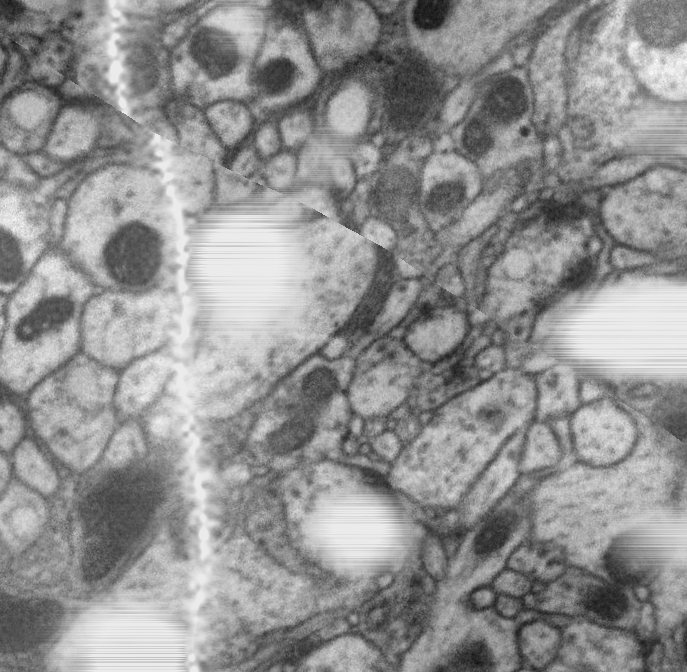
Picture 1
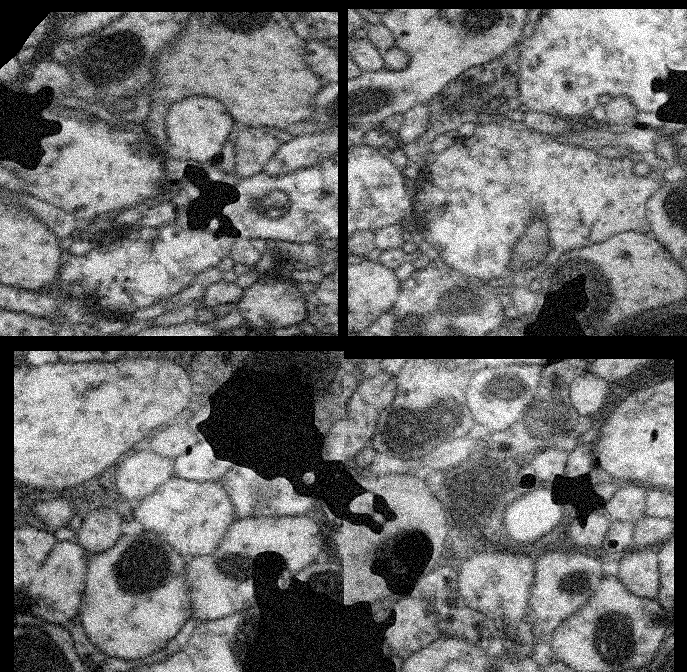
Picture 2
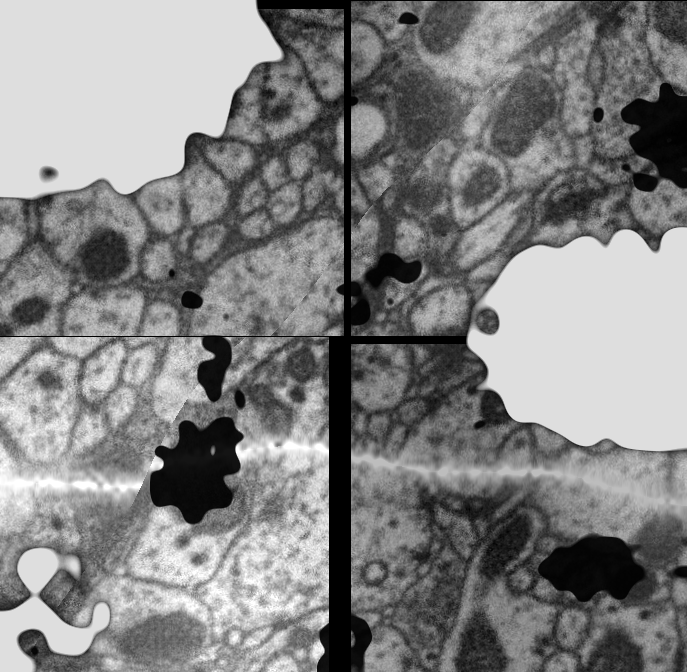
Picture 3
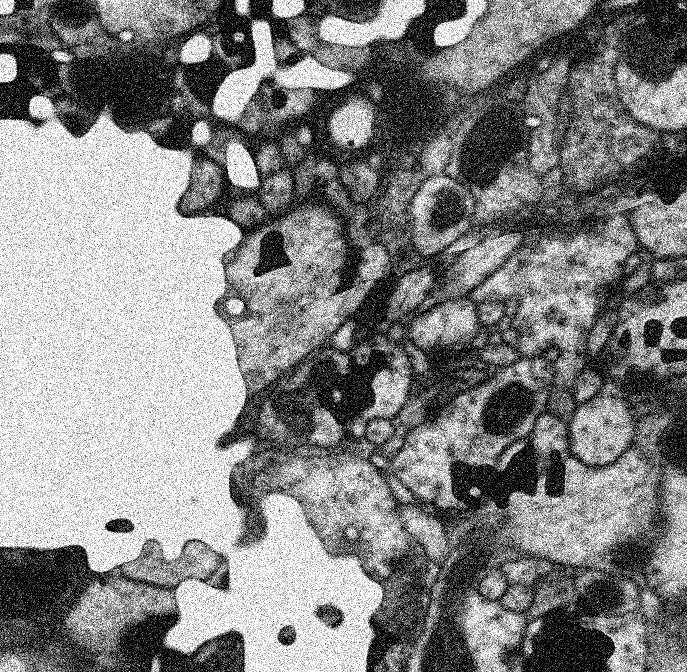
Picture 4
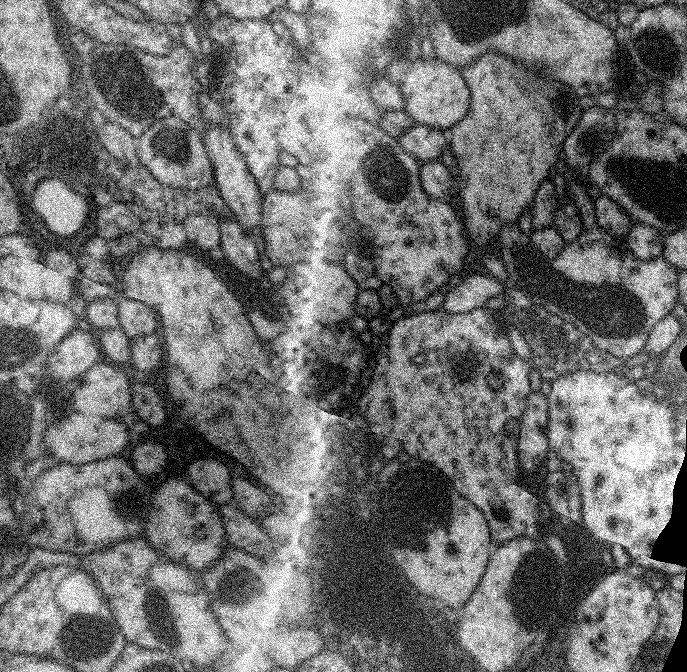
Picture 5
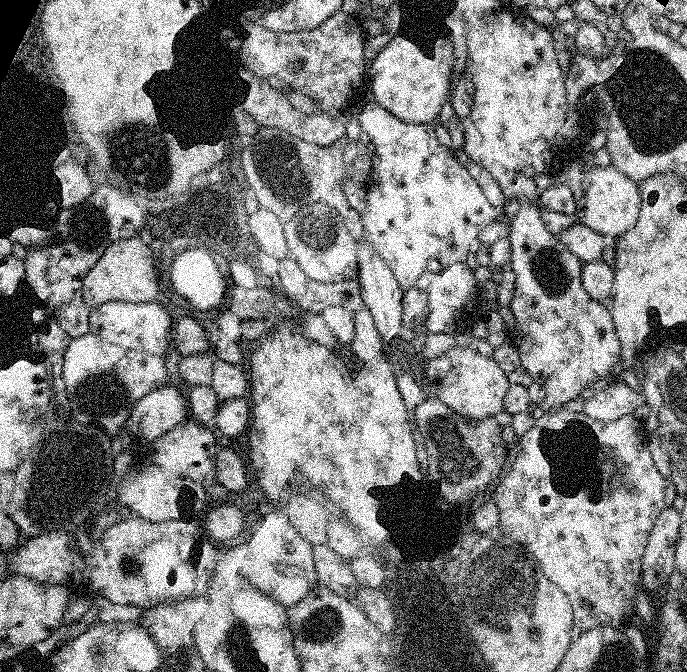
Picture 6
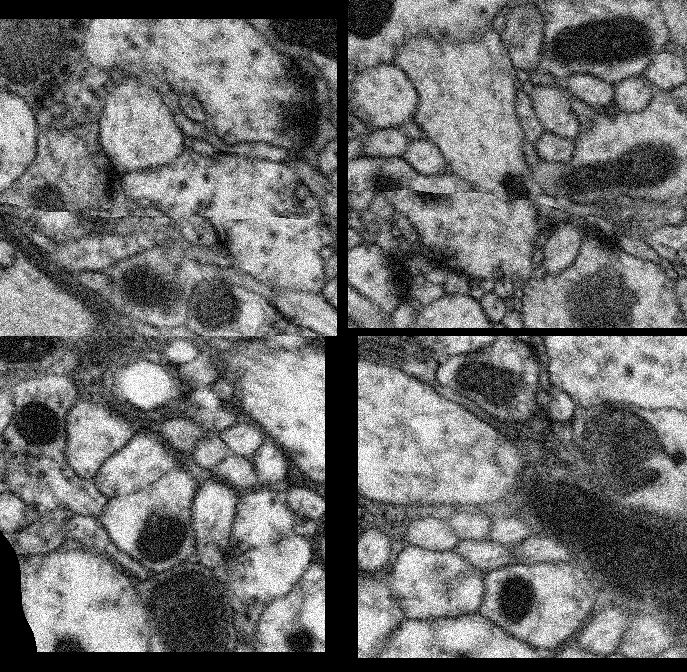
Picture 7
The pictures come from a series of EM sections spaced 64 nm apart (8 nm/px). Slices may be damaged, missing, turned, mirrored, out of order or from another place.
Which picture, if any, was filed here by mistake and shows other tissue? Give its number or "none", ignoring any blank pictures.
none

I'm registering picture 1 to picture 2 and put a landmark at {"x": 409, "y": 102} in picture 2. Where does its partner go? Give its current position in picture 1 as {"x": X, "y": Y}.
{"x": 449, "y": 569}

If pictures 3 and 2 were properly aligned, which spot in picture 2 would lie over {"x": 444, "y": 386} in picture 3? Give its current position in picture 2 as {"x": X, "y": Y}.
{"x": 309, "y": 249}

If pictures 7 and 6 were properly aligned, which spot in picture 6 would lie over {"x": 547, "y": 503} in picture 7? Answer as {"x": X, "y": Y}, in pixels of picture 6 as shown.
{"x": 409, "y": 576}

